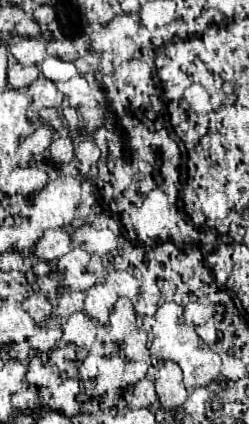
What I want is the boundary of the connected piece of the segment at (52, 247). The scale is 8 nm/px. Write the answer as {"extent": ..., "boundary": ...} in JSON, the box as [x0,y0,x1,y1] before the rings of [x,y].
{"extent":[35,228,76,264],"boundary":[[[56,228],[44,232],[42,238],[36,244],[35,255],[40,260],[54,264],[66,254],[61,254],[59,246],[64,243],[71,243],[71,235],[76,228],[66,231],[64,228]]]}

